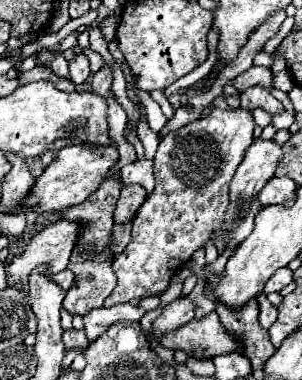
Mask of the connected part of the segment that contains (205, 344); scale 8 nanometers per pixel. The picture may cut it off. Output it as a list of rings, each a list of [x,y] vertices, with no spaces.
[[[210,312],[198,320],[192,318],[188,324],[162,334],[158,342],[170,350],[194,352],[196,358],[214,358],[218,354],[240,350],[238,342],[226,334],[216,312]]]

